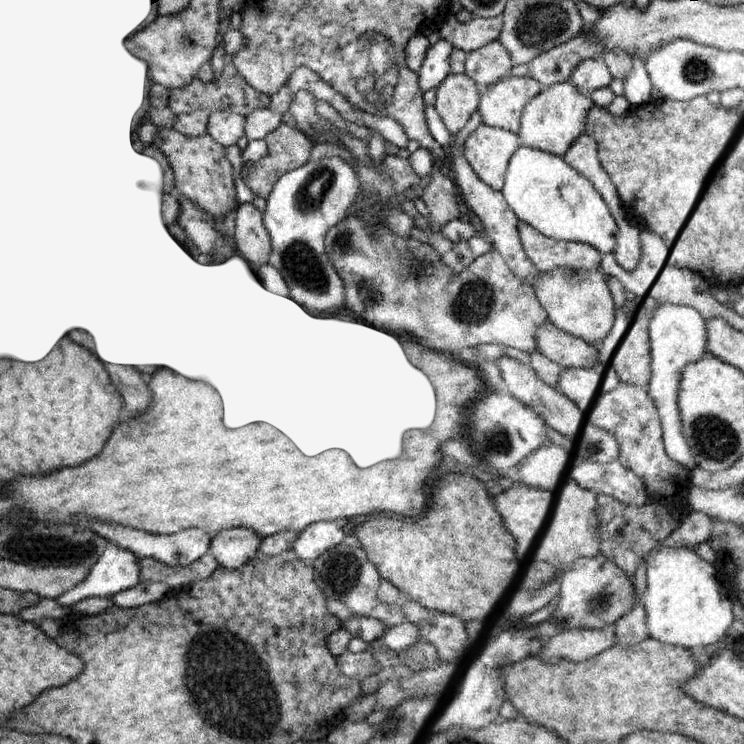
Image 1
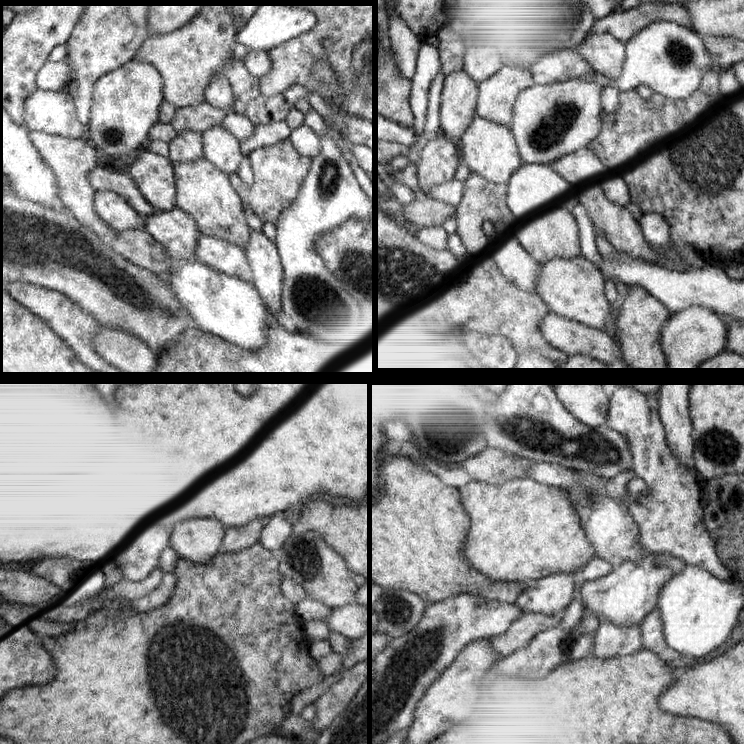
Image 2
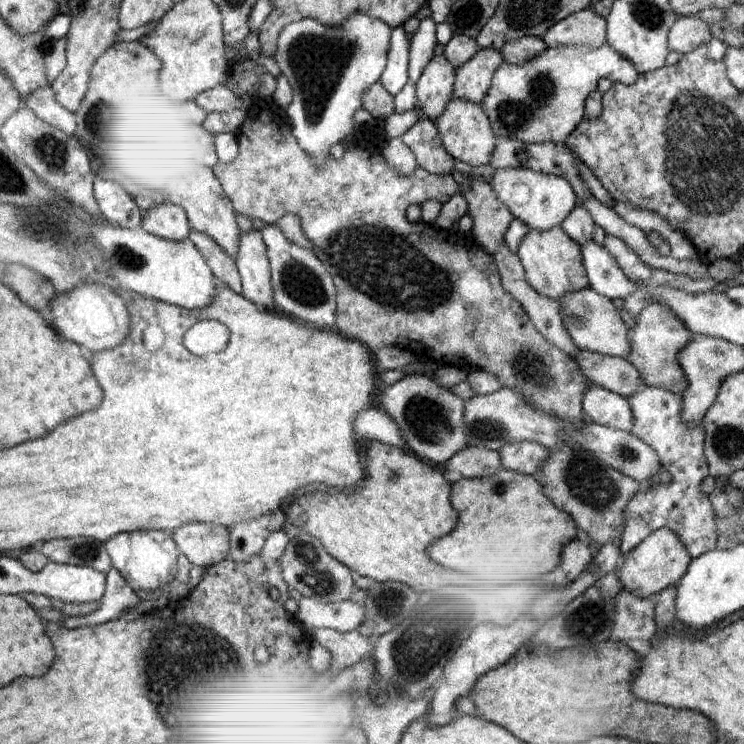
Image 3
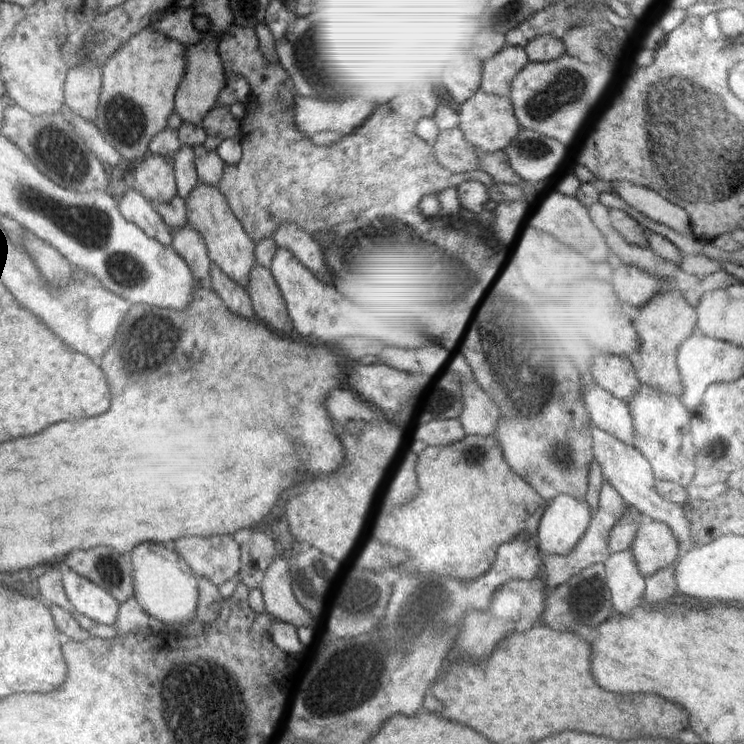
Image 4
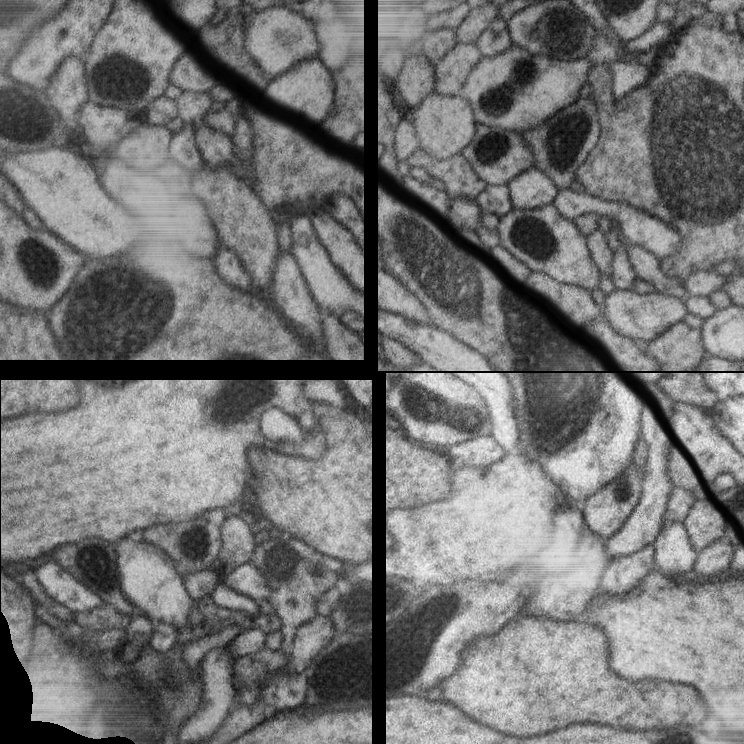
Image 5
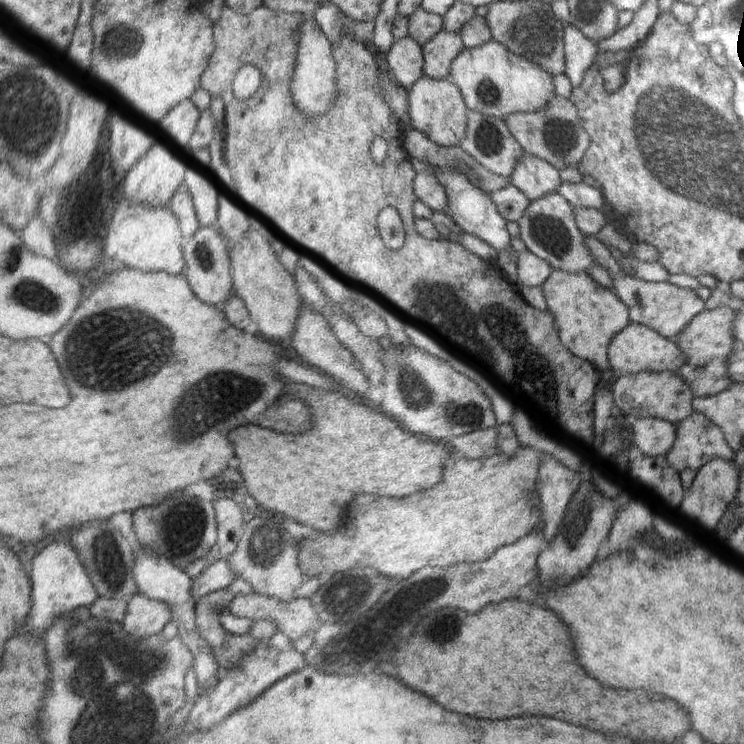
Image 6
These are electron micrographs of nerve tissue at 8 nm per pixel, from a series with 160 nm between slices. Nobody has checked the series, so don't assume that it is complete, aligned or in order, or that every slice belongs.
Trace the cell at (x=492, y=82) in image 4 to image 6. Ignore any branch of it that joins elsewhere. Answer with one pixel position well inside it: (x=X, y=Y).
(x=439, y=55)

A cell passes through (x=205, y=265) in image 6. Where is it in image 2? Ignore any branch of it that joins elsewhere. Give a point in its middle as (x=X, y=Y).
(x=176, y=231)

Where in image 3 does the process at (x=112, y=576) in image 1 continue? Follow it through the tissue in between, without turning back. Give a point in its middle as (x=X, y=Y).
(x=72, y=584)

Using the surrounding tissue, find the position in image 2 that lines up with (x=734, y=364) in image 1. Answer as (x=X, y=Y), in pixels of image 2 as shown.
(x=740, y=354)

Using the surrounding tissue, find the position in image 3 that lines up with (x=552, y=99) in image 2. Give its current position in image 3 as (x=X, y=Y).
(x=536, y=89)

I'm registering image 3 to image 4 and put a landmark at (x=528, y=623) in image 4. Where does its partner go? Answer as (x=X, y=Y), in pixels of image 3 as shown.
(x=541, y=630)

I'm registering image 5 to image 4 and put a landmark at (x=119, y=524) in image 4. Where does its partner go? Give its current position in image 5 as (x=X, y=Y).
(x=106, y=517)

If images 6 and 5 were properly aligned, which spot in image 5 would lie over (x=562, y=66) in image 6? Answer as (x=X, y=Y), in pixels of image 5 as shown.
(x=580, y=60)

